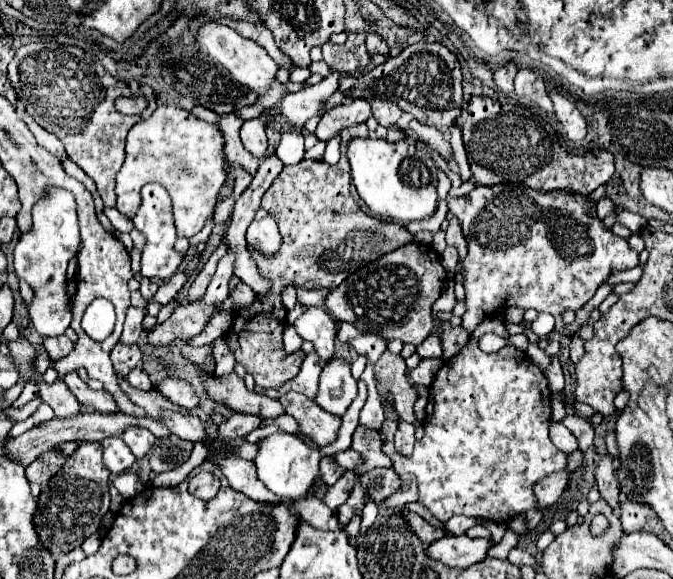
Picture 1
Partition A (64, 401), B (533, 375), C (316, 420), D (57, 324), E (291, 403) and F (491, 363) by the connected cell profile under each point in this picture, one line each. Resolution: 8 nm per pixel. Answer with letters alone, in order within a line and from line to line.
A
B F
C E
D

